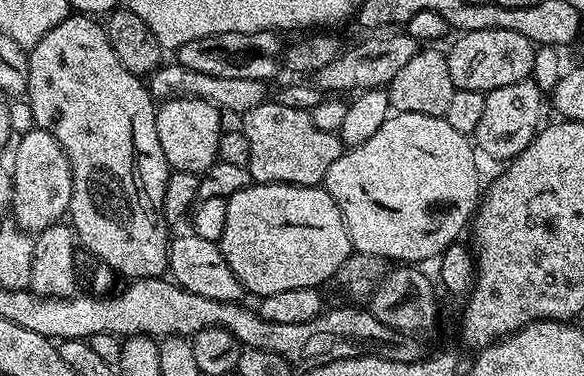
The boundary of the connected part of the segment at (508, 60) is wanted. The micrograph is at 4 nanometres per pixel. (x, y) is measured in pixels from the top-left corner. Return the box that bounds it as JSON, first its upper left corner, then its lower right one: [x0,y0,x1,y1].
[446,29,537,94]

